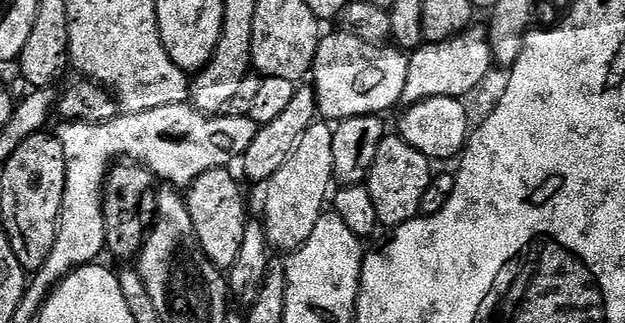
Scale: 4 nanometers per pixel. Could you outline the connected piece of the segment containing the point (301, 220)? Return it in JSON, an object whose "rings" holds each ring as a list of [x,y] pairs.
{"rings":[[[328,123],[311,125],[306,135],[302,135],[298,147],[294,147],[290,159],[286,159],[285,165],[278,170],[278,175],[274,175],[266,183],[268,194],[264,197],[262,224],[269,246],[281,254],[291,255],[301,249],[306,239],[310,239],[310,231],[318,227],[318,219],[326,212],[334,189],[332,130],[333,126]]]}

